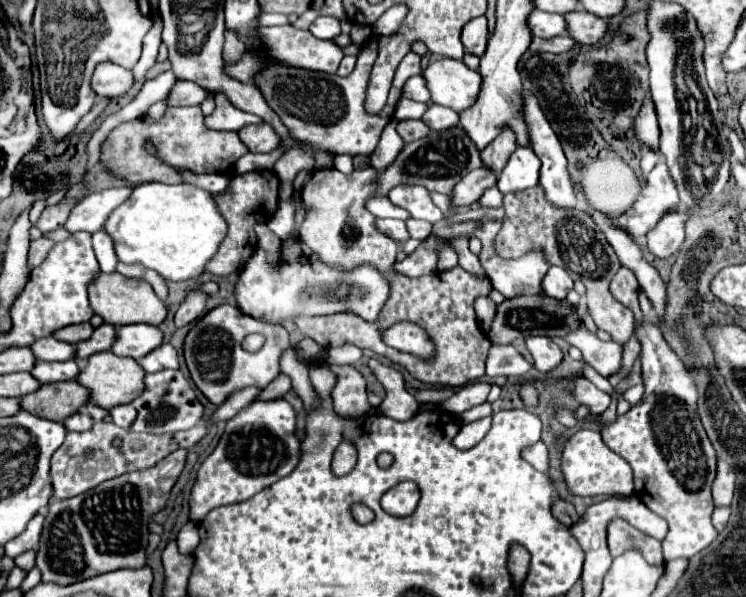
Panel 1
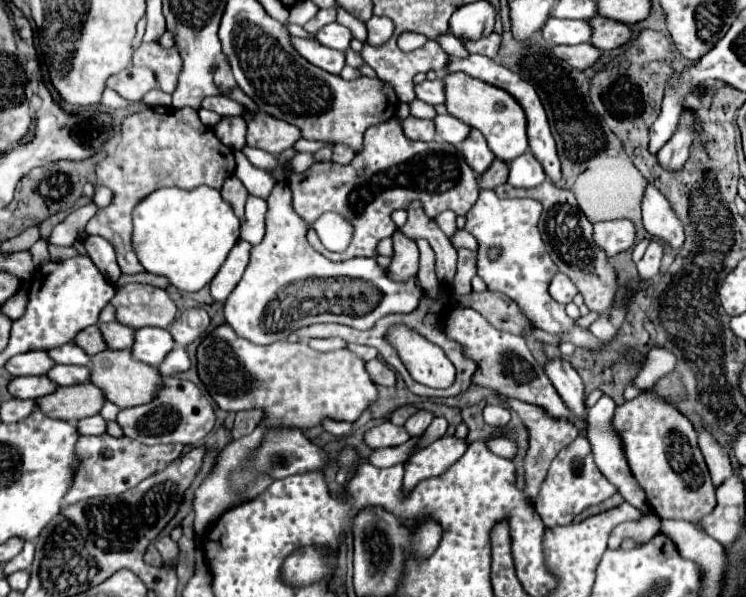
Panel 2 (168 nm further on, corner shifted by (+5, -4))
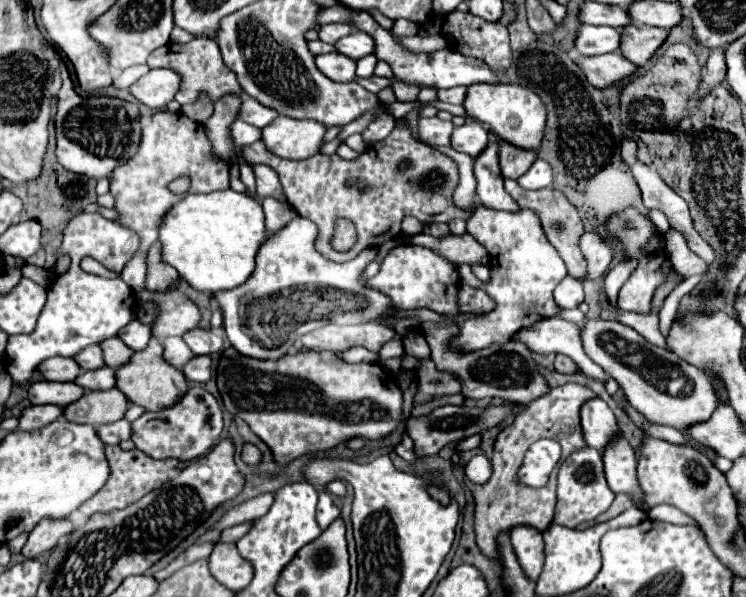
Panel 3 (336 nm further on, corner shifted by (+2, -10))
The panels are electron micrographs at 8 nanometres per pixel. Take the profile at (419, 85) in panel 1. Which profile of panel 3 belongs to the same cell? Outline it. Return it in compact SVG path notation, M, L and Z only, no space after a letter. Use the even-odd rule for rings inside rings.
M456 86L450 90L438 90L438 98L448 104L464 104L466 100L466 86Z

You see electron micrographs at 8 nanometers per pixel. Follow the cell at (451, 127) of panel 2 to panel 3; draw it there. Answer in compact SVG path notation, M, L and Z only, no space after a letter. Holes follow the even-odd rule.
M466 122L464 126L454 128L452 132L452 148L470 154L472 158L476 158L486 148L488 142L490 142L488 130L476 122Z

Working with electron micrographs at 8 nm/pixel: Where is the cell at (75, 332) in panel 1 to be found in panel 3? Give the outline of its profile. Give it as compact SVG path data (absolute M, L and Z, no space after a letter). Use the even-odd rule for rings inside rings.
M112 338L112 340L104 340L102 344L104 350L104 362L110 368L120 368L122 364L126 364L130 360L130 356L134 354L130 348L126 348L126 344L122 344L120 338Z

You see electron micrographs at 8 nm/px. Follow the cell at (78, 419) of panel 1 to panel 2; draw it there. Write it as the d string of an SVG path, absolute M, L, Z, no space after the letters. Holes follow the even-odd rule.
M99 414L83 418L77 422L77 430L79 430L79 434L103 434L105 432L105 420Z

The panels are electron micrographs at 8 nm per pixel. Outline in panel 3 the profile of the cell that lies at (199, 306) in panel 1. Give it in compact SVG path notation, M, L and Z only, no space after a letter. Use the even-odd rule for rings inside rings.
M190 330L188 334L184 334L184 342L196 352L196 354L214 354L214 352L220 352L224 348L224 340L214 334L214 340L210 338L210 332L208 330Z

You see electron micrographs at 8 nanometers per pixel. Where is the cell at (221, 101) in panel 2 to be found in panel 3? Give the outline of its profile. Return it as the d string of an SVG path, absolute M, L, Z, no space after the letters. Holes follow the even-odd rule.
M246 96L242 100L242 108L240 108L240 114L238 118L256 126L256 128L264 128L268 124L272 124L280 114L274 112L274 108L264 108L262 104L258 104L258 100Z

